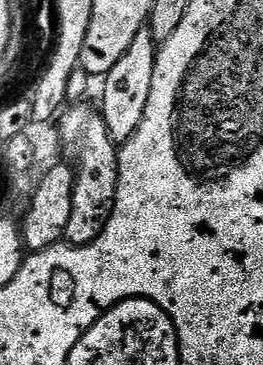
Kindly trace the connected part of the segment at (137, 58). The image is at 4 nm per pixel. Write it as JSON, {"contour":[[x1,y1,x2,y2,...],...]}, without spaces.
{"contour":[[149,31,135,35,131,47,127,47,123,59,111,67,103,78,105,86,101,89,99,108,107,123,107,131,111,139,123,143,139,131,139,123,143,123,143,111,147,111,147,98,151,96,151,79,155,79,155,63,157,62,158,42]]}

